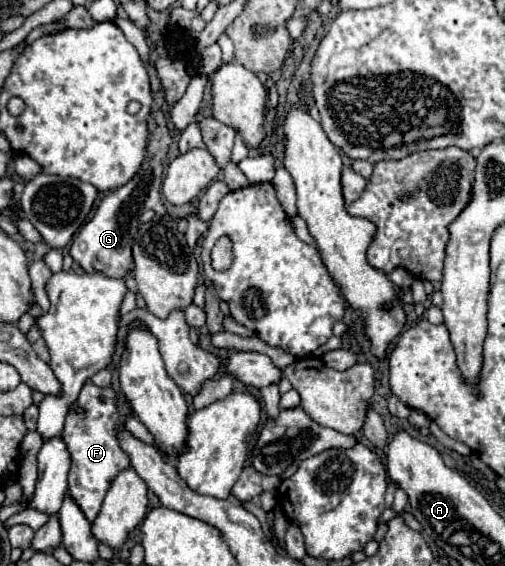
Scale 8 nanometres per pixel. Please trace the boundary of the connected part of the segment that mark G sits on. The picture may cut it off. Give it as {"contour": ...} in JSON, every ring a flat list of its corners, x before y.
{"contour":[[152,110,150,118,148,118,148,130,150,130,148,152,146,152,146,160,144,160,138,176,134,176,134,180,130,180,130,184,108,192,108,196,98,204,94,218,72,240,70,256,88,274,100,272,108,278,124,280,134,268,132,238,138,232,138,222,140,222,138,218,146,210,148,194,160,194,160,184,162,184,162,174,164,174,162,162,164,162,164,156,172,142,168,128,166,128,166,116,162,114,162,110]]}

